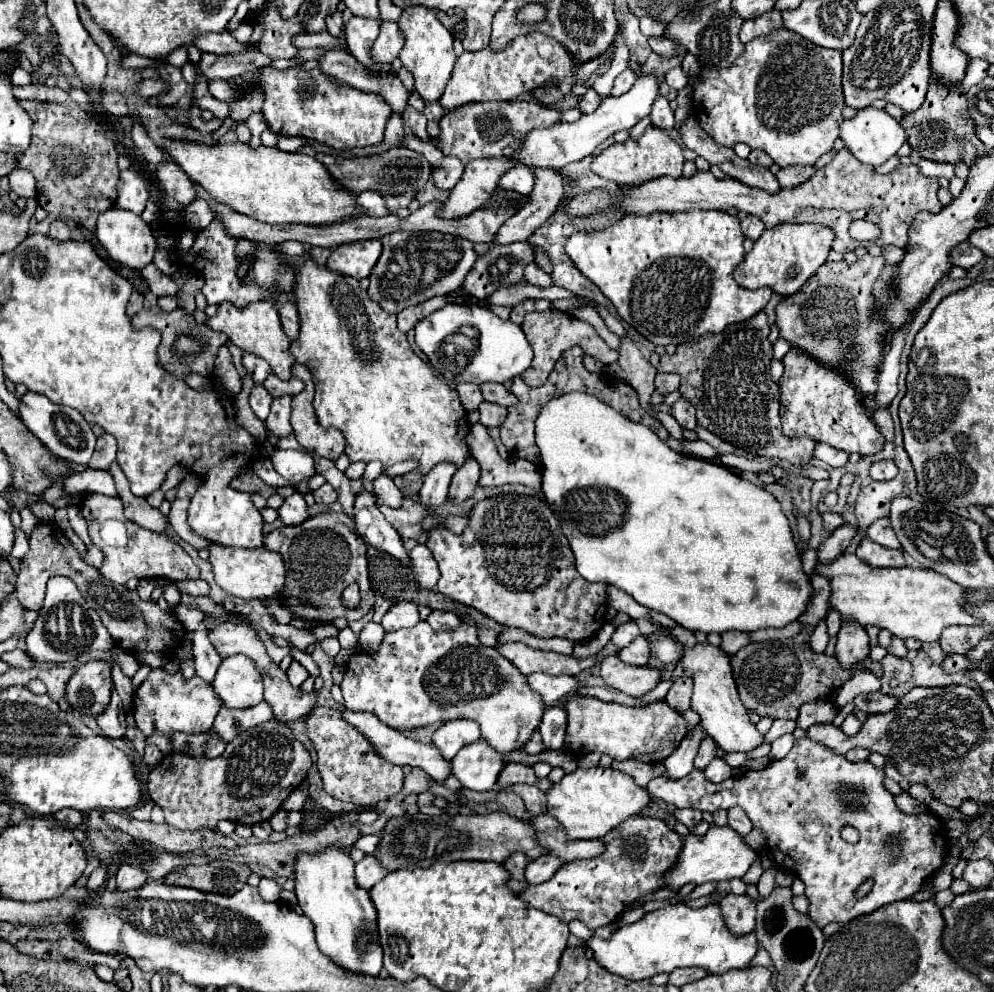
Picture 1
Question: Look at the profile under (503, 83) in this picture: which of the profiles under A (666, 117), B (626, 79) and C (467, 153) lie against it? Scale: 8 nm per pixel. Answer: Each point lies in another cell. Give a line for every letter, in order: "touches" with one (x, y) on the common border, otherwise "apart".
A: apart
B: apart
C: touches (483, 101)

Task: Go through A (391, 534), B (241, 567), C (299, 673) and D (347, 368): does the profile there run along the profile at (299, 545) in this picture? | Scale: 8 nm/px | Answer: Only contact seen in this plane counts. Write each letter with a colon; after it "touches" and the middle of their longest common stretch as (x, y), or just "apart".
A: touches (357, 532)
B: touches (284, 566)
C: apart
D: apart

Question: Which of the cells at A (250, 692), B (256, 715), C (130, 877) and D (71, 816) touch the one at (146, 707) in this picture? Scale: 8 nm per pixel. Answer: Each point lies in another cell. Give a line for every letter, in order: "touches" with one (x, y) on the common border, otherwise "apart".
A: touches (215, 694)
B: touches (215, 717)
C: apart
D: apart

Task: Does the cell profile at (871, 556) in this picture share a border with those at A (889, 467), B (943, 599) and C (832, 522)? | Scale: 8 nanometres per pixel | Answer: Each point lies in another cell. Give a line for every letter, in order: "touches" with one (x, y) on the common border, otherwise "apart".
A: apart
B: touches (876, 566)
C: apart

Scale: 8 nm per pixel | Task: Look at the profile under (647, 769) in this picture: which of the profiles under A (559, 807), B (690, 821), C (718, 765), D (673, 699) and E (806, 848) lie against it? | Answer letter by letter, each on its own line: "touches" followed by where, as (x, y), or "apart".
A: touches (629, 775)
B: apart
C: apart
D: apart
E: touches (653, 778)

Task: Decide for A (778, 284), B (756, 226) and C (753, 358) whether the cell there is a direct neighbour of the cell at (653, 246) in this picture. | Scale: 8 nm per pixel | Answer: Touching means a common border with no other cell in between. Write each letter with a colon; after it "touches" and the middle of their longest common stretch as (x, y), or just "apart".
A: touches (742, 286)
B: touches (741, 229)
C: touches (719, 332)

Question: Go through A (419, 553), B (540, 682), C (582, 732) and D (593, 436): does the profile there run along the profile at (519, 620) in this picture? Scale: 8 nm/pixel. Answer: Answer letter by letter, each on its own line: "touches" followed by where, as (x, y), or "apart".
A: touches (436, 561)
B: apart
C: apart
D: touches (570, 548)

